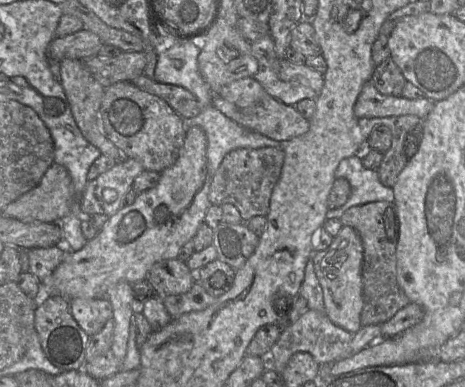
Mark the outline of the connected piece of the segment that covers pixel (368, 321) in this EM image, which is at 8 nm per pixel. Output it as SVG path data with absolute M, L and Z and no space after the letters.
M370 202L350 207L339 219L343 226L349 226L358 233L363 245L364 305L361 324L362 326L382 324L410 303L397 279L396 248L400 234L397 207L394 202Z

